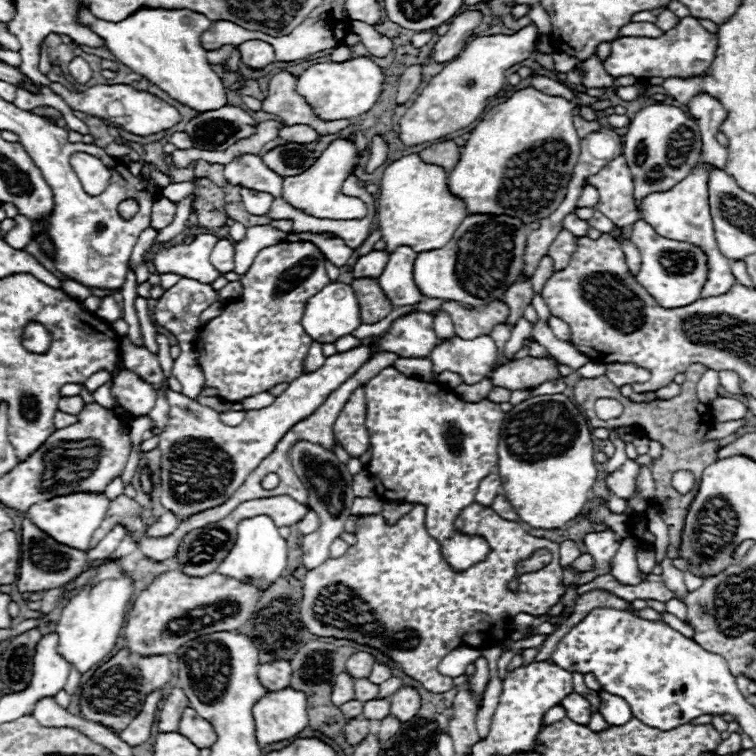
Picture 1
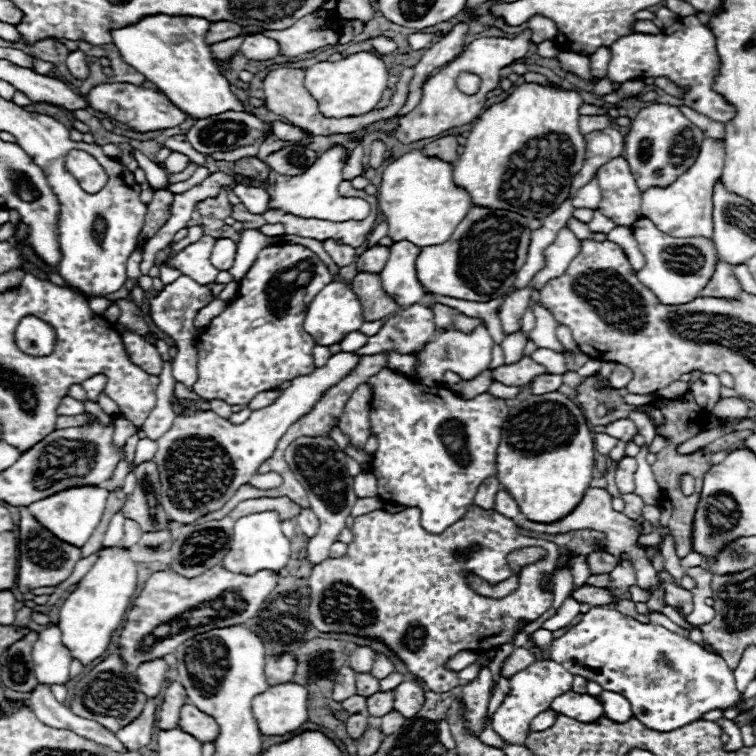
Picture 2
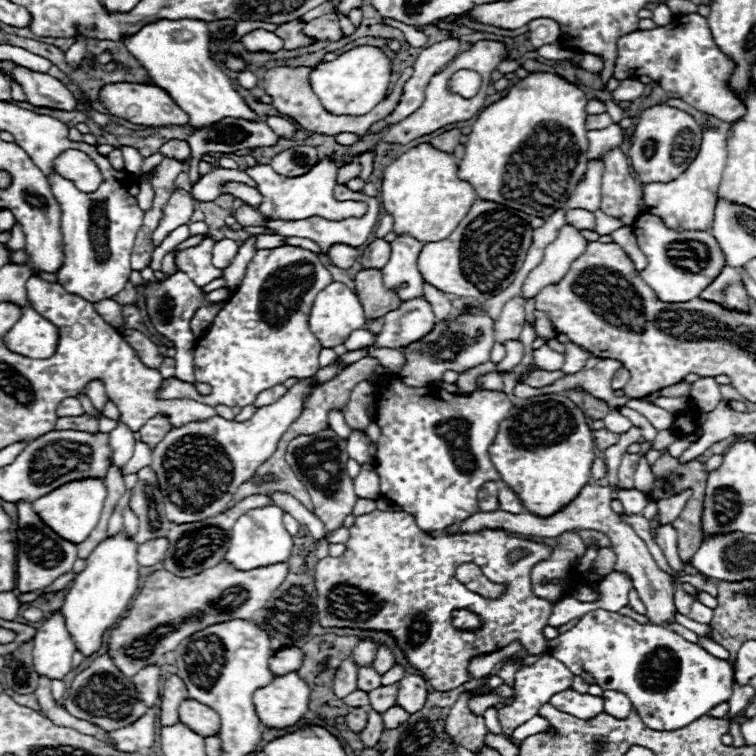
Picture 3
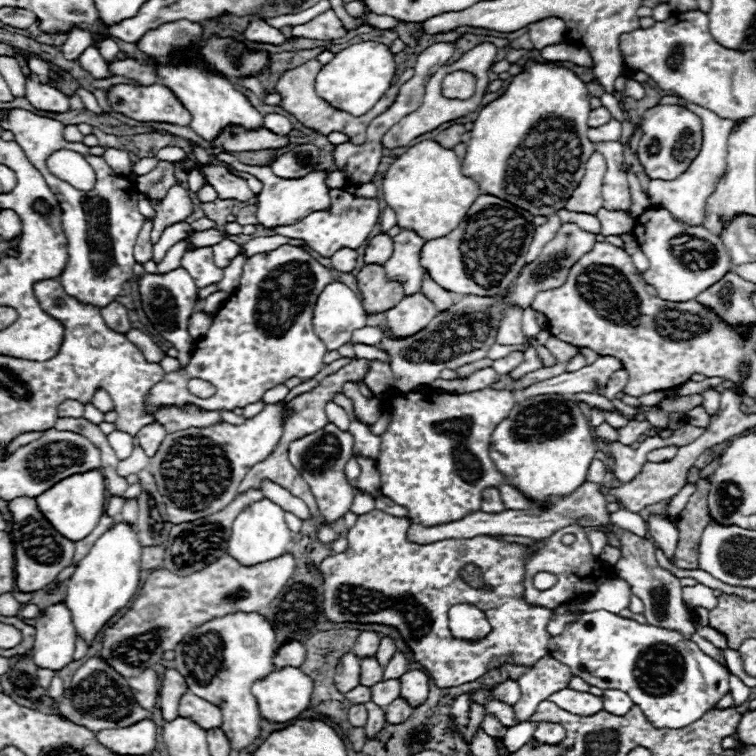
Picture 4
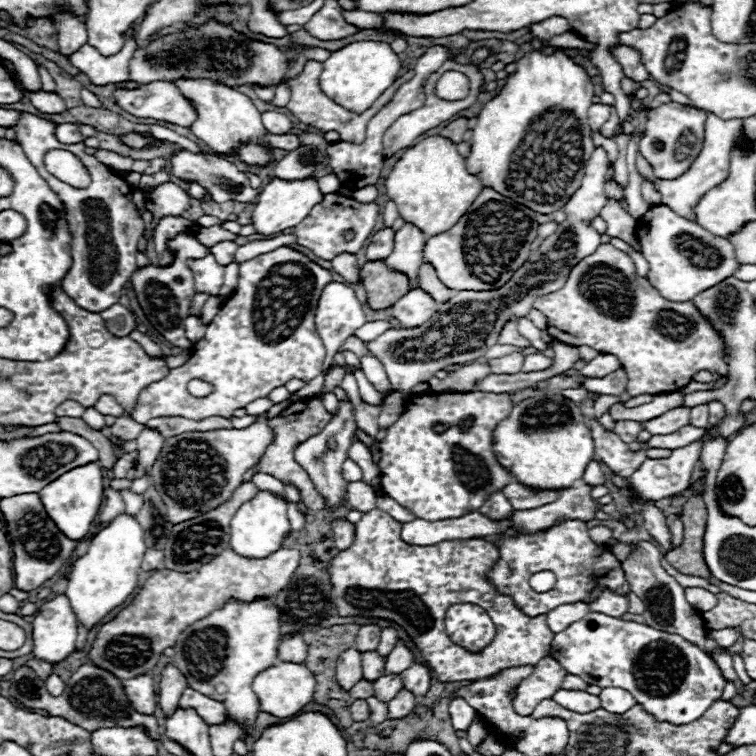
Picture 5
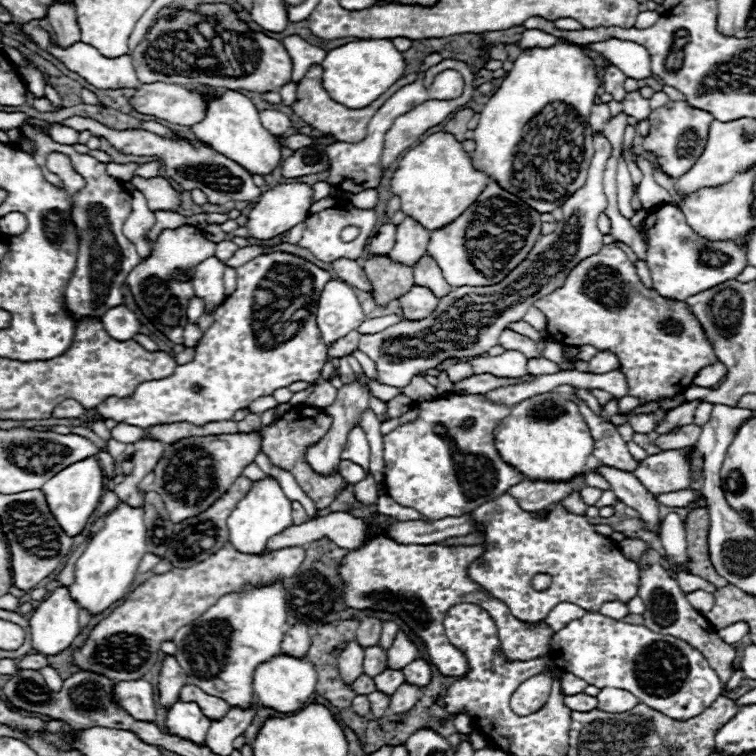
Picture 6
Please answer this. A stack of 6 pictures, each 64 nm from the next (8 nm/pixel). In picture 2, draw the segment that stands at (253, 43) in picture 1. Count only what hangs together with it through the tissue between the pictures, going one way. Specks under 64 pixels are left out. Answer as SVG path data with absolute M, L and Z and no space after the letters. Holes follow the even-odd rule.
M252 34L252 36L244 38L240 50L246 58L268 60L268 58L274 58L280 52L280 44L272 38L268 38L268 36L264 36L264 34Z

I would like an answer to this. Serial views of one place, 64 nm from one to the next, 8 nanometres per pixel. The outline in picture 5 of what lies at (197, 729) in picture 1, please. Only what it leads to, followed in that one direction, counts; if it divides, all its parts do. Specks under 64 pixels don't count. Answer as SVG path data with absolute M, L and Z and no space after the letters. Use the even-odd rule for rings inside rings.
M186 688L184 692L182 692L182 696L180 696L180 706L190 706L190 708L194 708L200 716L202 716L202 720L206 722L206 724L220 724L220 722L224 722L224 718L226 718L226 710L224 710L224 704L222 702L218 702L218 700L212 700L212 698L208 698L208 696L204 696L204 694L200 694L200 692L196 692L196 690L192 690L192 688Z

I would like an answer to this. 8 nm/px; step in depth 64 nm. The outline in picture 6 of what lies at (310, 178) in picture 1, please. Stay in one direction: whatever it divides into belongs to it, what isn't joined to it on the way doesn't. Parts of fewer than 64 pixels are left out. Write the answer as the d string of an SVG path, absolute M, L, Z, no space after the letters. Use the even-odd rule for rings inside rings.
M276 184L270 190L266 190L248 214L248 222L246 222L248 238L272 240L272 238L288 232L290 228L294 228L308 214L310 196L312 196L312 188L306 184Z

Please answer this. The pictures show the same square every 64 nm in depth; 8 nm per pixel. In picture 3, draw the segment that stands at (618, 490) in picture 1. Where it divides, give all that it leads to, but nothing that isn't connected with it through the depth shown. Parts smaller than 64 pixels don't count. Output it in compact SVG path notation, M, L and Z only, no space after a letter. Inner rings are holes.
M644 442L642 444L642 450L638 454L624 454L622 456L622 462L620 462L620 468L618 468L618 488L632 488L634 486L634 472L638 468L638 460L640 456L648 450L648 446L652 446L650 442Z

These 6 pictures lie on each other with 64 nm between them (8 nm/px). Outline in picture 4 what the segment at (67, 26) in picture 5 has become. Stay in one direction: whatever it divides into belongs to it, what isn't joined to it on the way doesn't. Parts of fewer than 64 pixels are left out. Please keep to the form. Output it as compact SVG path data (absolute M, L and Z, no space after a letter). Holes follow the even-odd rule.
M74 26L66 36L68 38L62 44L60 52L68 60L76 60L84 52L84 48L88 48L92 44L92 34L88 30L84 30L84 28L78 28L78 26Z

